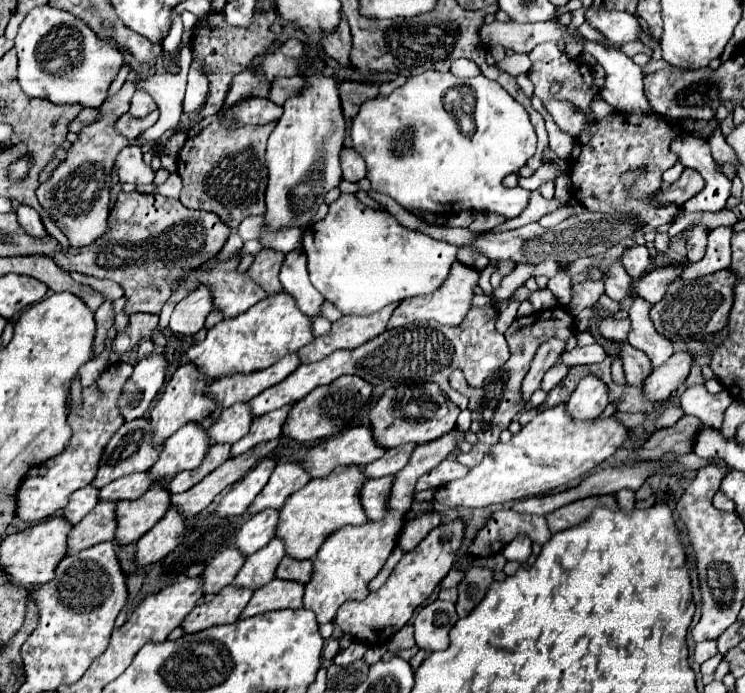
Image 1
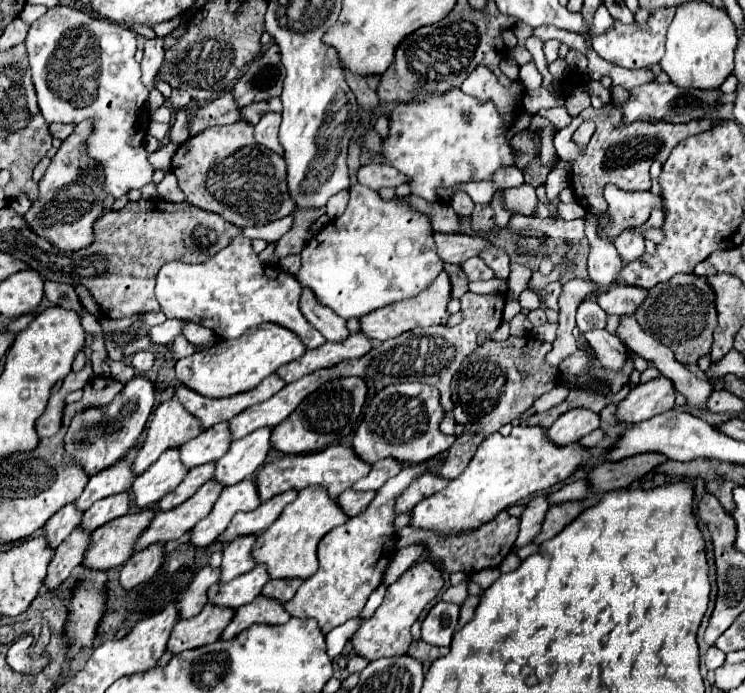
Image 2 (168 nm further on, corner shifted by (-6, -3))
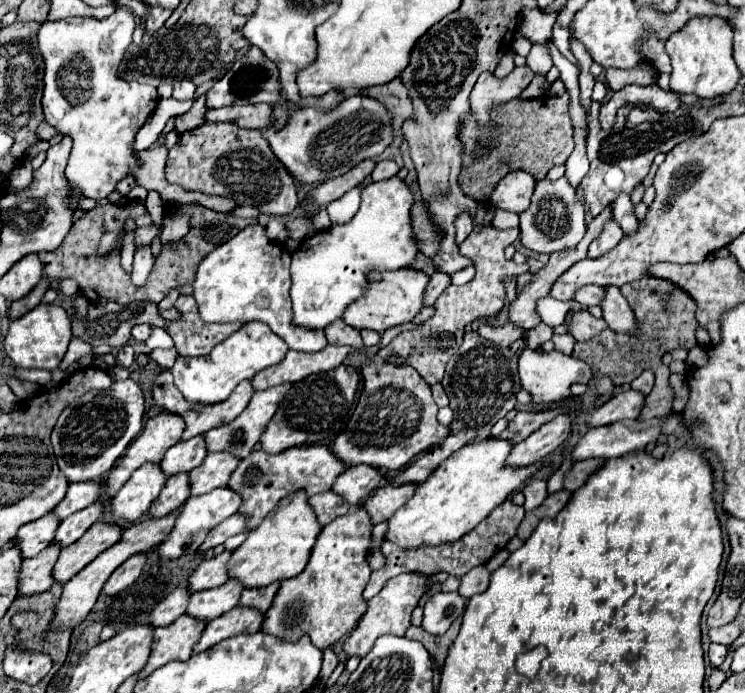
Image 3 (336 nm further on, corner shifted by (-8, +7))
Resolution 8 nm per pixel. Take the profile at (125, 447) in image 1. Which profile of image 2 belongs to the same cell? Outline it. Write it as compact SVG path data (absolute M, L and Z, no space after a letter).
M134 450L130 452L130 456L126 456L122 462L118 462L118 466L112 466L110 470L104 470L102 474L96 474L94 478L90 478L84 492L82 492L82 496L74 502L76 508L80 512L84 512L96 500L102 500L102 498L108 498L112 494L128 490L132 486L134 478L136 478L130 470L132 460L134 460Z

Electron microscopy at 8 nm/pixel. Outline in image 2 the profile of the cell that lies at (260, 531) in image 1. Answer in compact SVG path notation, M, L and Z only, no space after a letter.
M236 538L224 548L224 560L220 564L220 582L230 582L240 574L250 572L256 564L250 558L250 550L256 542L254 538Z

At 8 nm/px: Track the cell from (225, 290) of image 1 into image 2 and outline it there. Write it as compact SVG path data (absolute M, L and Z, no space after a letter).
M242 234L236 236L224 250L214 254L214 258L202 264L168 262L166 266L162 266L156 278L156 298L166 318L182 318L182 320L196 322L204 328L210 328L220 338L240 338L246 332L246 328L252 328L254 324L274 322L294 332L302 340L306 350L314 350L322 346L326 338L322 338L322 334L314 326L310 326L306 318L302 316L298 308L300 290L302 288L298 286L298 282L294 282L294 276L290 272L284 272L280 266L274 266L274 264L262 264L258 260L258 254L252 250L252 240Z

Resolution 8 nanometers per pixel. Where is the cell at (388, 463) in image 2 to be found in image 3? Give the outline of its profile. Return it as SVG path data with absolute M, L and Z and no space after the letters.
M360 464L340 474L332 490L356 506L366 496L370 496L382 484L382 480L384 480L384 472L380 472L380 468L368 468L366 464Z

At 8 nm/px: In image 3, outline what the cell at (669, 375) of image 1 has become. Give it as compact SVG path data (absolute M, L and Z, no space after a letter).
M630 388L626 392L618 392L606 404L602 404L592 416L588 416L586 422L590 426L606 426L622 418L634 420L640 416L644 402L646 402L646 394L642 394L640 390Z

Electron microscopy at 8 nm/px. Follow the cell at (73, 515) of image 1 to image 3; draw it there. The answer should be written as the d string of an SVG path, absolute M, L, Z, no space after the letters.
M48 512L48 516L42 516L32 524L24 524L16 534L16 542L22 548L22 556L32 558L40 550L44 550L54 540L58 526L60 520L56 520L54 512Z

